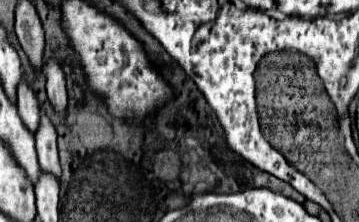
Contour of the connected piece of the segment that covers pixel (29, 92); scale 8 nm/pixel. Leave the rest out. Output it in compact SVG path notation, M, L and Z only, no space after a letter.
M24 78L18 84L16 100L18 100L18 110L20 110L24 124L30 128L30 132L36 132L36 128L38 128L36 124L38 124L38 118L40 118L40 106L38 106L34 90L30 88L30 84Z

